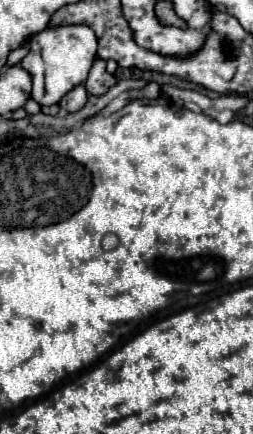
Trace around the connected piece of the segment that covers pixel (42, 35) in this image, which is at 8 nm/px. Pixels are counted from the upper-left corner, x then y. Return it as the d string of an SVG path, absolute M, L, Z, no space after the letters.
M66 25L66 27L46 27L30 39L30 51L22 59L20 67L32 75L32 99L38 105L54 105L72 91L76 85L84 83L88 71L96 59L96 35L86 25Z

